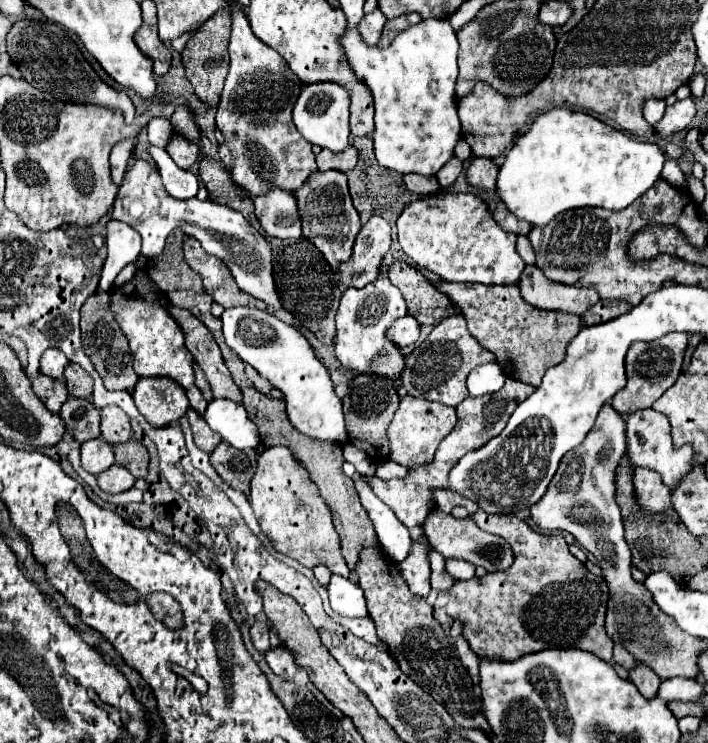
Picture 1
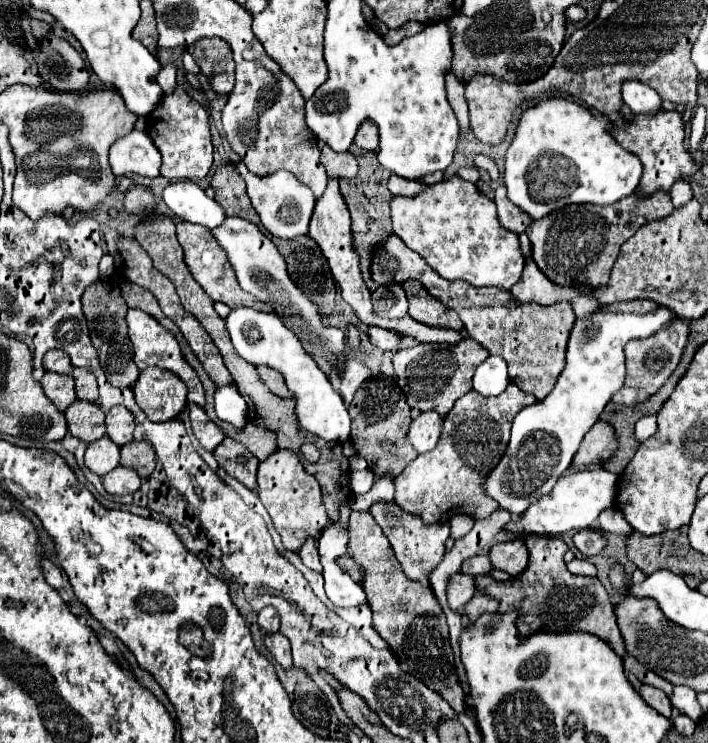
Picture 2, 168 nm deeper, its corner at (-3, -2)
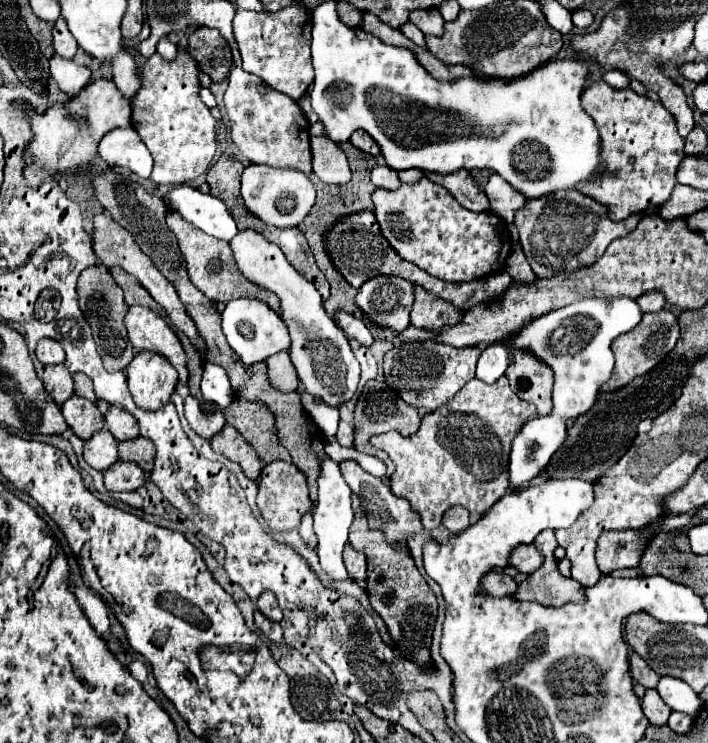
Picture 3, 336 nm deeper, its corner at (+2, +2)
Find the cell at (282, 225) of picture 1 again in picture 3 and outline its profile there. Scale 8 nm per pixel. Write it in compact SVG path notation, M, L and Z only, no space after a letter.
M248 165L242 173L242 197L250 213L274 227L298 227L316 201L314 183L296 169Z

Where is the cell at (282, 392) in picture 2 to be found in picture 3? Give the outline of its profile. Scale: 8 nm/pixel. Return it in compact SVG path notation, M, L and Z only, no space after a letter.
M280 351L278 355L272 355L270 359L266 359L266 365L268 365L268 379L274 387L278 387L284 393L298 391L300 381L298 381L298 375L294 371L288 351Z

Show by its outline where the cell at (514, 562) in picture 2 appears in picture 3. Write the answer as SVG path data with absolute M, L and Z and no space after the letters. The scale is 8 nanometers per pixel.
M520 545L512 551L510 565L520 573L534 573L538 567L542 567L542 553L536 551L534 545Z

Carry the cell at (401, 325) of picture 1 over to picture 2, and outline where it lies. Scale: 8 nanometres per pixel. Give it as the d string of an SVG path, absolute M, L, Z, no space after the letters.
M369 327L369 341L383 351L397 351L403 335L395 335L395 331L383 331L383 327Z

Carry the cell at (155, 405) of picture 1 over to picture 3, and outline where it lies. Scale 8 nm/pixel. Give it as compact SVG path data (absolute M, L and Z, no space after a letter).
M152 351L138 353L126 367L126 377L134 403L146 411L164 407L178 383L178 373L170 361Z

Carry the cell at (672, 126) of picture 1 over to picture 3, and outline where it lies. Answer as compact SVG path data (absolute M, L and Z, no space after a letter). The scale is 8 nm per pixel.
M594 81L582 91L580 99L584 111L598 127L606 171L602 173L602 179L594 179L594 183L576 189L602 203L616 221L664 203L676 185L676 169L686 157L684 139L678 135L670 111L646 95L638 95L632 89L612 89L604 81Z

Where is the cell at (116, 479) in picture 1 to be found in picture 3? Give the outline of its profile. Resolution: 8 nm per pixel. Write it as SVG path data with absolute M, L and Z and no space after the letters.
M116 461L104 471L104 483L108 491L136 491L146 483L146 475L132 461Z

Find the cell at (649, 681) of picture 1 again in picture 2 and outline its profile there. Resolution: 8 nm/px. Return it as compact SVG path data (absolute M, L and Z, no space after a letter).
M641 685L639 693L641 693L641 697L643 697L653 709L657 709L657 711L659 711L661 715L665 715L665 717L671 717L673 707L671 707L669 697L667 697L663 691L659 691L657 687L651 687L651 685Z

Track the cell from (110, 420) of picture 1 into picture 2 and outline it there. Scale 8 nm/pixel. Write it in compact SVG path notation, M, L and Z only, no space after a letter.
M115 405L107 411L107 419L105 419L105 427L107 427L107 435L111 437L113 443L117 443L119 447L133 441L133 431L135 431L135 417L129 409L125 409L123 405Z

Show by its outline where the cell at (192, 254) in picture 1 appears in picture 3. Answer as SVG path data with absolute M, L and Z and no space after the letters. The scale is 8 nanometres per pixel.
M170 211L166 215L166 223L168 227L174 231L176 239L178 239L178 247L184 255L186 261L186 269L188 269L188 277L190 281L210 299L210 301L222 301L228 303L230 299L238 299L238 297L254 297L254 299L262 299L264 303L268 303L276 313L280 313L280 303L278 297L266 289L260 289L256 283L250 283L236 267L230 245L226 241L214 239L210 235L206 235L204 231L200 231L198 227L194 227L192 223L186 223L176 211Z

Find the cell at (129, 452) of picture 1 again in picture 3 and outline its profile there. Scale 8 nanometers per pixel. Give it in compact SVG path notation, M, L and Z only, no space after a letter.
M136 437L132 441L122 441L118 447L122 461L134 461L142 467L142 471L152 471L154 465L154 443L146 437Z

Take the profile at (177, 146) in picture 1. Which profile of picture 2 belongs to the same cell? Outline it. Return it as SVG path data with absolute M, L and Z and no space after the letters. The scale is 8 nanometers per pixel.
M177 83L173 95L163 97L157 109L147 115L147 133L163 155L161 175L165 175L167 179L203 179L209 173L209 167L213 165L209 115L185 93L181 83Z

